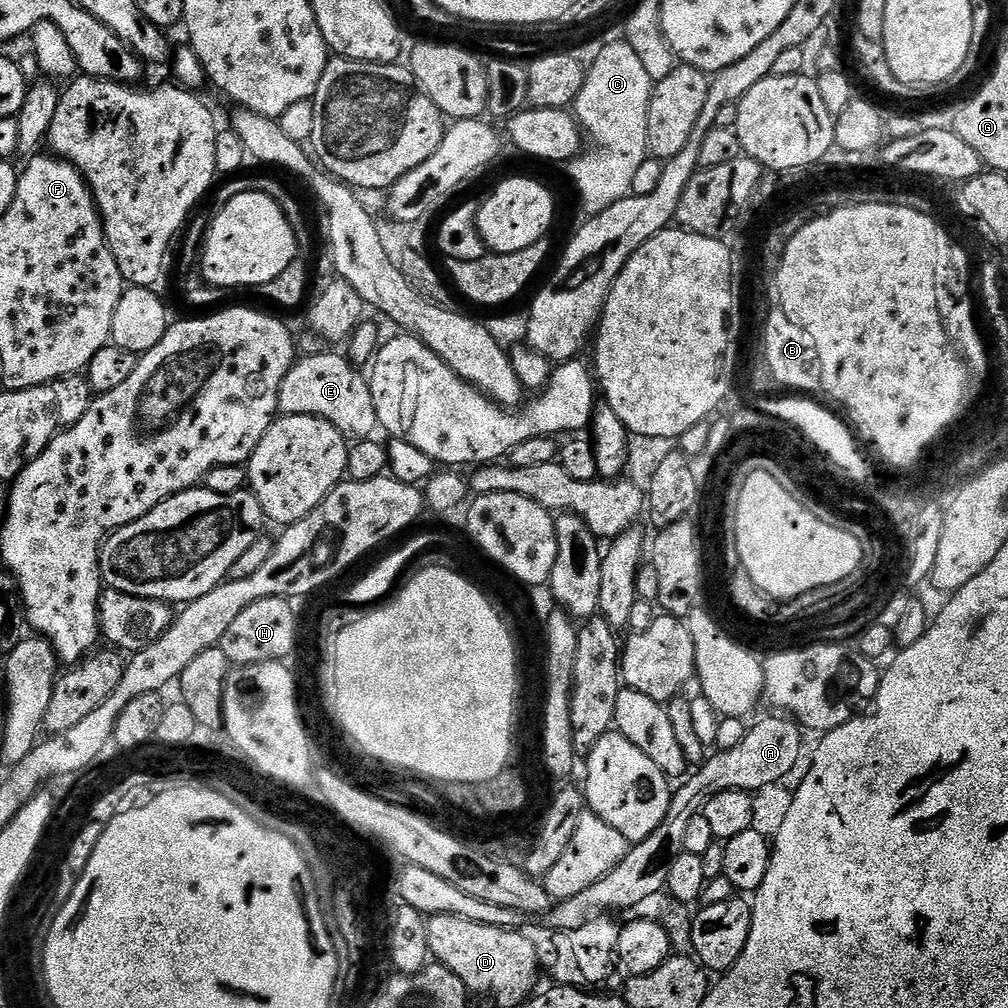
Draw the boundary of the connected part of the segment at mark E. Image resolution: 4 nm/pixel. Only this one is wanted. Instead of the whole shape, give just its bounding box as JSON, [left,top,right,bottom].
[280,352,378,441]

